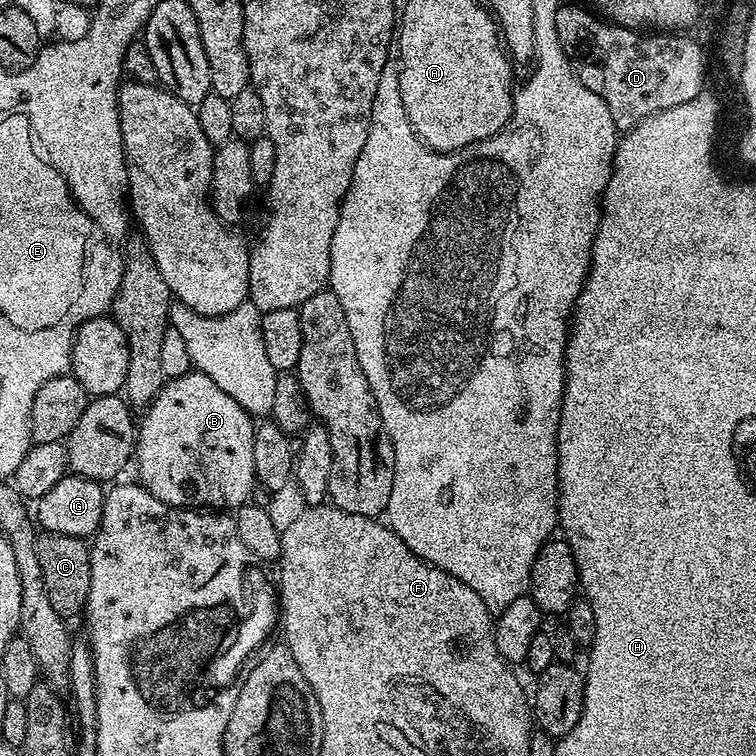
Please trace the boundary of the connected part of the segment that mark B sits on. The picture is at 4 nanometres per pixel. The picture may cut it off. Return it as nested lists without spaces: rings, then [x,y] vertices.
[[[195,370],[169,379],[164,389],[143,409],[142,416],[144,421],[139,421],[136,434],[134,464],[140,467],[139,483],[150,490],[154,498],[172,508],[197,510],[236,510],[249,503],[251,496],[248,495],[257,487],[254,470],[256,424],[248,411],[238,406],[218,382]]]

